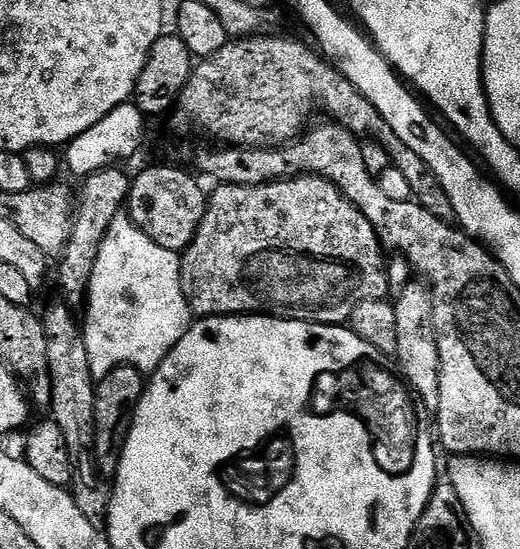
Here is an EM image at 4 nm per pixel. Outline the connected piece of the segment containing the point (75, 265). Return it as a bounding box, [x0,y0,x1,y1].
[59,166,131,305]

